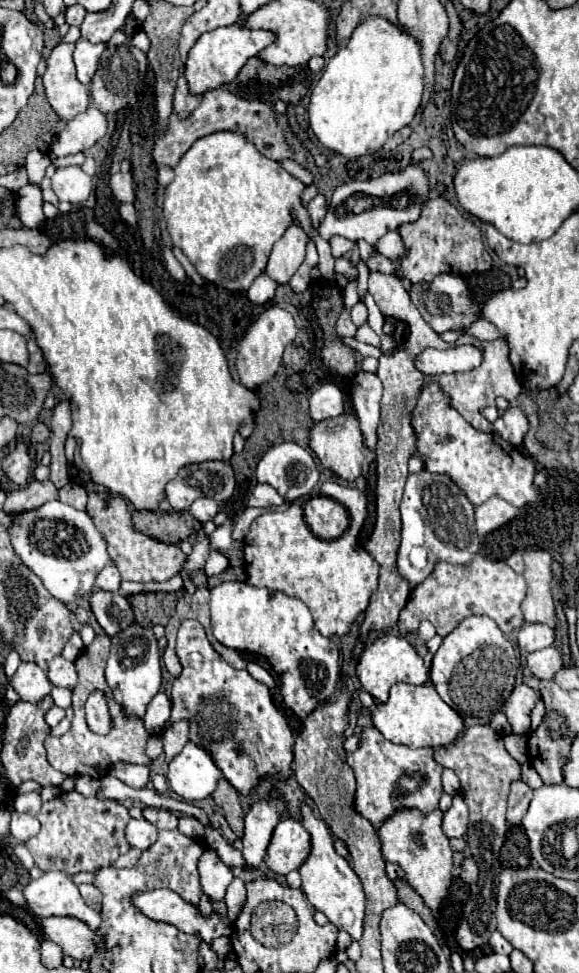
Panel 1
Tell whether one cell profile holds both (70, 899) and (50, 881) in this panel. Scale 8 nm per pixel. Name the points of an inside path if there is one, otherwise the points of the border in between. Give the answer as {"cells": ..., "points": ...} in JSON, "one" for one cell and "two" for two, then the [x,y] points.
{"cells":"one","points":[[59,891]]}

